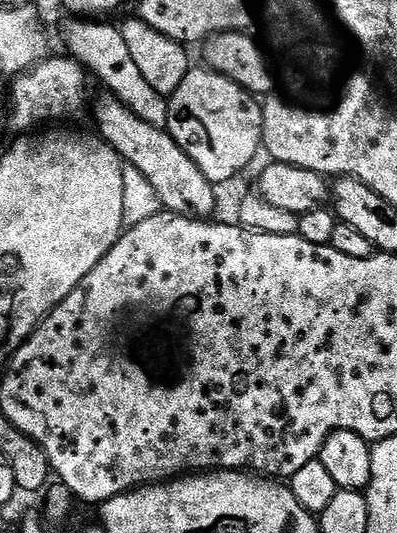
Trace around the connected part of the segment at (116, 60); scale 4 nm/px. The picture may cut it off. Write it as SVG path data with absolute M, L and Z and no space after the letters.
M70 19L64 27L64 41L67 51L77 62L93 73L121 103L126 104L142 121L163 128L168 118L168 104L165 96L148 86L126 46L121 30L115 26L104 25L102 21Z

